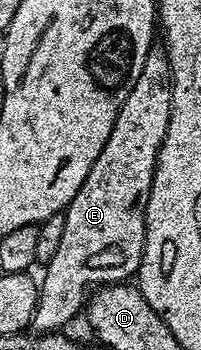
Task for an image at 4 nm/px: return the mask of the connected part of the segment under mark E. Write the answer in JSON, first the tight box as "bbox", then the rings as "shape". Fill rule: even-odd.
{"bbox":[32,44,173,334],"shape":[[[154,44],[147,52],[147,60],[143,60],[143,68],[139,71],[139,80],[135,80],[135,88],[127,92],[127,100],[123,100],[119,116],[115,116],[115,128],[111,128],[111,136],[107,136],[107,144],[103,144],[99,160],[91,164],[91,172],[87,172],[83,188],[75,192],[75,196],[63,211],[63,240],[59,240],[55,256],[51,256],[51,260],[44,267],[45,275],[40,275],[39,278],[37,307],[32,325],[36,333],[52,334],[65,328],[76,314],[80,315],[84,311],[90,292],[102,286],[124,283],[132,279],[141,267],[145,247],[145,209],[151,192],[153,173],[157,167],[159,148],[171,120],[172,107],[173,73],[169,55],[165,53],[164,45]]]}

